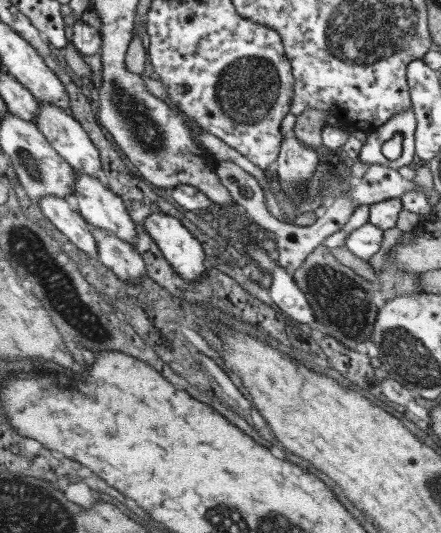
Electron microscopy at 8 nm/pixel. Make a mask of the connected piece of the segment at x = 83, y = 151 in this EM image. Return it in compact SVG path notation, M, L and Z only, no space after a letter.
M39 101L37 127L48 142L76 171L95 177L101 168L101 158L96 145L82 125L68 112L51 102Z

